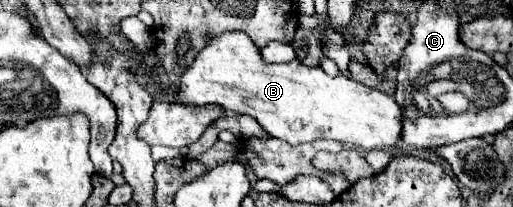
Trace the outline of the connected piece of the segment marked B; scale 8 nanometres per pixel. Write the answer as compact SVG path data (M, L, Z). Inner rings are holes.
M245 32L209 36L195 60L183 68L177 86L163 82L165 72L153 46L127 46L121 54L137 60L137 66L129 68L129 72L145 78L157 94L187 106L219 104L225 110L253 116L273 138L289 144L331 138L363 150L381 150L383 146L393 148L401 134L401 108L391 96L367 88L343 74L329 76L323 68L311 68L299 60L287 64L267 64L261 58L259 48Z

